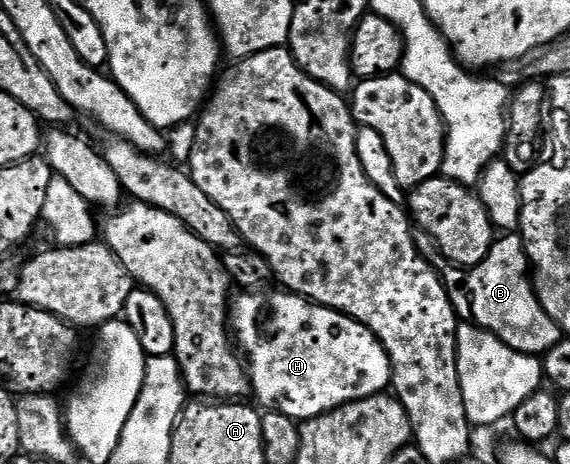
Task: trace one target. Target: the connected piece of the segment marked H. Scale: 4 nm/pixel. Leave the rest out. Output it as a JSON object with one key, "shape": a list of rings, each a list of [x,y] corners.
{"shape":[[[246,290],[241,293],[243,296],[235,295],[228,316],[237,347],[244,353],[248,365],[253,399],[263,409],[305,422],[336,410],[341,404],[352,404],[355,400],[385,393],[391,387],[388,354],[363,324],[289,290],[262,291],[266,290]]]}

